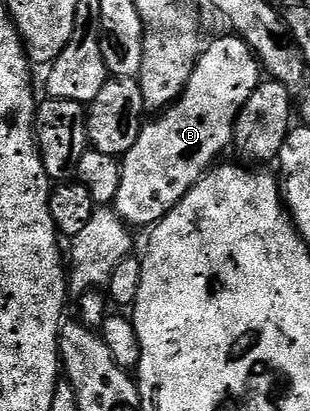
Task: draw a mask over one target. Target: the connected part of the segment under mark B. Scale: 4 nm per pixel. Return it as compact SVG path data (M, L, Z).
M226 33L226 38L217 38L213 43L202 49L199 60L195 64L195 72L191 72L191 80L185 85L181 97L164 112L158 113L157 118L146 121L141 127L135 144L120 159L121 179L119 192L115 203L115 213L121 221L130 228L145 226L152 228L167 216L191 192L191 188L200 178L209 173L217 158L225 149L230 149L233 141L233 127L237 125L237 117L247 104L249 97L263 81L261 64L253 49L237 37L236 34Z

